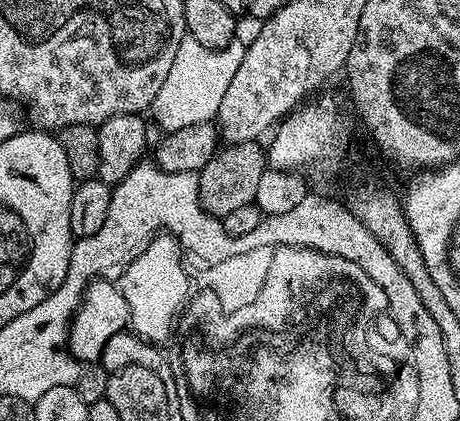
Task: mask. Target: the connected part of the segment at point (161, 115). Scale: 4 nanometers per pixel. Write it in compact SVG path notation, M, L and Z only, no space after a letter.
M192 36L183 37L181 46L177 46L177 54L173 54L173 66L169 69L165 83L161 90L157 90L157 98L153 98L149 109L150 119L155 119L163 127L164 133L176 132L185 126L210 124L218 117L221 97L245 59L247 44L241 40L231 40L224 48L210 48L201 46L201 42Z

